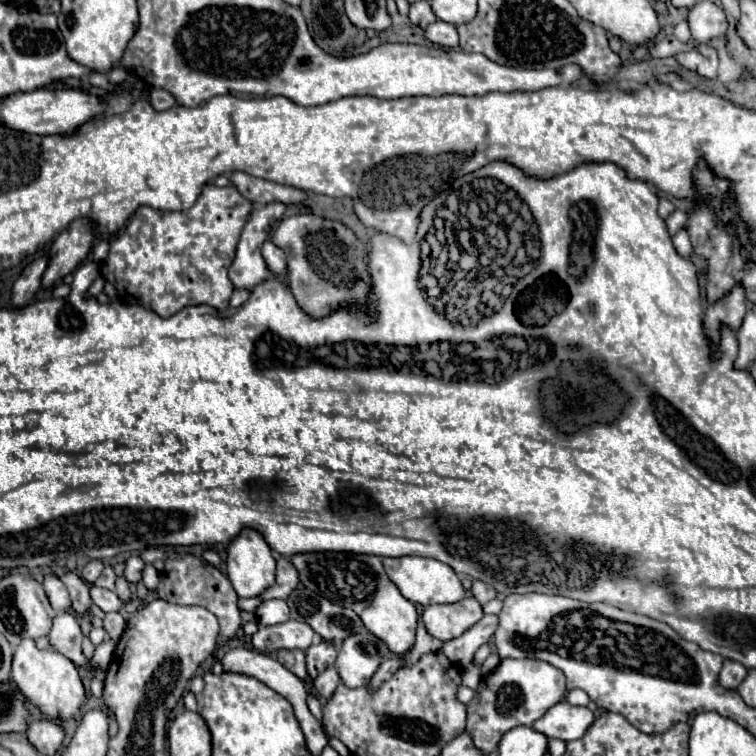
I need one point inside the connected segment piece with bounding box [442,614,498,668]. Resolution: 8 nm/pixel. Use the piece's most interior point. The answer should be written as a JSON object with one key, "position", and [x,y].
{"position":[459,651]}

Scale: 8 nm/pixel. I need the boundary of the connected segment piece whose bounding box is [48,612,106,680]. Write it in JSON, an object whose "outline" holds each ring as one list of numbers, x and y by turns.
{"outline":[[70,612,58,614,54,618,54,626,52,626,50,634,48,634,48,640,50,640,50,648,54,648,56,652,64,654,78,668,84,668,86,672,90,672,98,680,106,678,106,670,92,666,90,658,86,658,82,654,82,648,80,648,82,630,80,630,80,624,78,624,78,620,76,620,74,614,70,614]]}

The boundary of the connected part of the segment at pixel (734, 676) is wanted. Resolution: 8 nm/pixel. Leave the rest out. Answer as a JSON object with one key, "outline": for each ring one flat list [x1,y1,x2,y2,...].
{"outline":[[724,660,724,668,720,672,720,684,728,690,736,690,746,678,746,674,748,670,742,664,736,664,734,660]]}

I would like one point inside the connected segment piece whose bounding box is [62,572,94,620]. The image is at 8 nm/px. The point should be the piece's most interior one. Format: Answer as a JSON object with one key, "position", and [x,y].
{"position":[79,590]}

